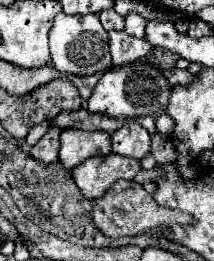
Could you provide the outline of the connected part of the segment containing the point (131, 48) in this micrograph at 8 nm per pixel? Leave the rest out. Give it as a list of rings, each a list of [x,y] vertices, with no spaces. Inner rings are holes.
[[[109,32],[109,52],[113,58],[113,66],[133,64],[139,58],[143,58],[149,50],[151,44],[147,40],[129,36],[127,32]]]

